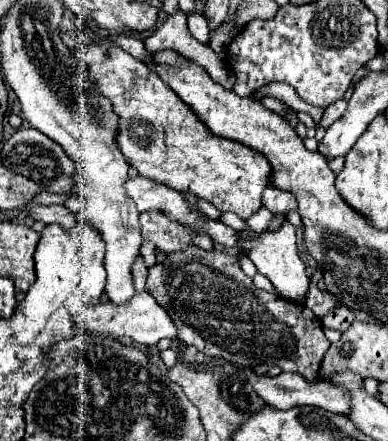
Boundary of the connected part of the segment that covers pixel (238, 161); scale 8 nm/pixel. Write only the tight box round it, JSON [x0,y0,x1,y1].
[74,38,272,220]

